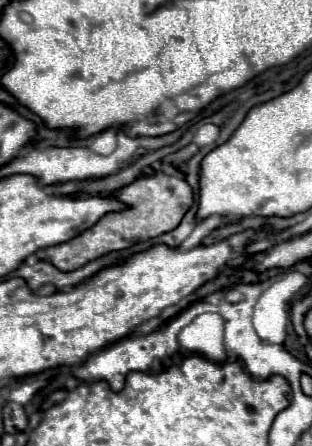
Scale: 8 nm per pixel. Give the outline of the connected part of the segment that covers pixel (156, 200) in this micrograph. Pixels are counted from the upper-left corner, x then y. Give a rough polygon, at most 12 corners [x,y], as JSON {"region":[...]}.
{"region":[[162,171],[114,197],[108,213],[46,249],[62,273],[168,233],[194,203],[190,185]]}

